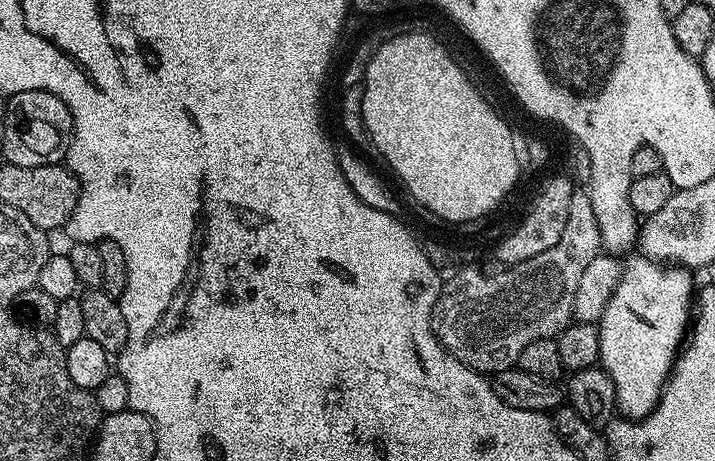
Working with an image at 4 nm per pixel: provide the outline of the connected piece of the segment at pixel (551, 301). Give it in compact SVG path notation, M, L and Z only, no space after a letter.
M584 190L573 191L570 198L570 218L566 222L566 230L562 230L562 238L558 238L558 246L550 246L550 250L526 262L493 270L487 277L480 276L478 272L465 272L464 276L461 275L448 288L439 307L432 311L432 329L436 331L440 345L450 354L454 354L454 358L481 374L495 374L517 367L522 350L526 350L530 342L555 338L573 323L572 311L574 298L578 294L578 284L582 282L586 266L590 266L590 262L594 262L594 258L601 255L601 252L600 227L598 218L594 216L591 195Z

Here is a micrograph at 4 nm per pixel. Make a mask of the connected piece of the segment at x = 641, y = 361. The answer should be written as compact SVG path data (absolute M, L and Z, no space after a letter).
M639 258L640 260L632 260L620 273L620 281L614 290L614 294L610 298L610 302L604 307L604 313L599 318L598 327L600 329L600 362L599 367L610 374L610 378L616 387L616 406L621 417L629 420L643 420L644 417L650 415L656 408L657 402L660 400L660 394L664 391L665 384L668 383L668 377L672 374L672 366L676 363L676 357L682 351L682 345L685 343L686 337L690 332L690 317L694 312L694 288L692 292L692 276L693 273L689 269L679 266L665 266L660 262L653 262L647 258Z

